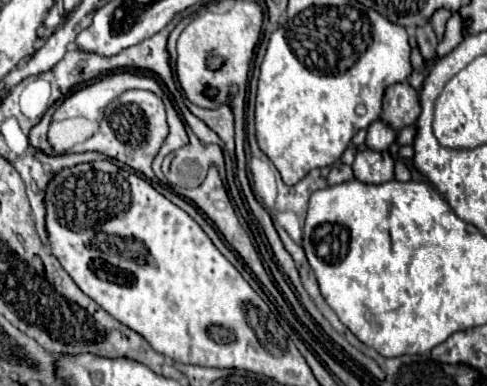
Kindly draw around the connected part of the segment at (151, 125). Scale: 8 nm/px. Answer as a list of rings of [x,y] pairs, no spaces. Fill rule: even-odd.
[[[125,91],[107,105],[99,133],[87,139],[87,151],[103,153],[143,173],[147,179],[155,179],[151,171],[151,161],[157,155],[159,147],[163,145],[167,133],[169,131],[163,101],[151,91]]]

